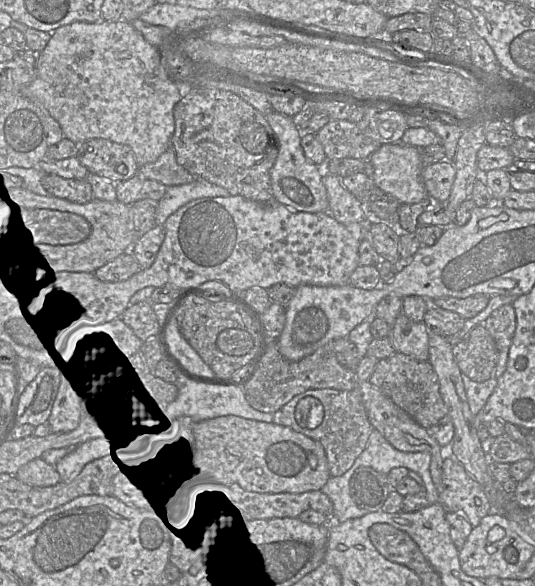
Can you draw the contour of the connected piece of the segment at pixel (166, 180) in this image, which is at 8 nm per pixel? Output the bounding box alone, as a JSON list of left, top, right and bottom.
[137,147,195,187]

